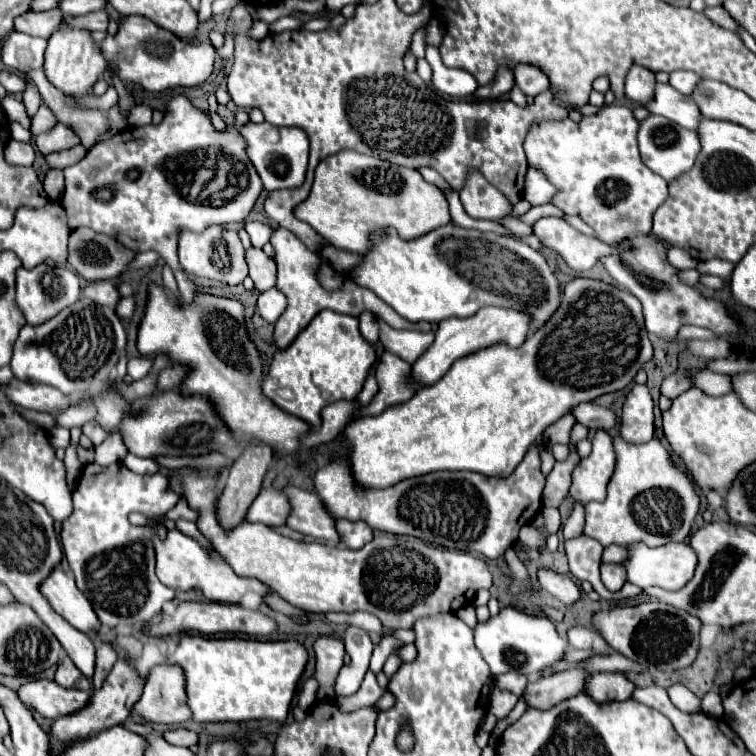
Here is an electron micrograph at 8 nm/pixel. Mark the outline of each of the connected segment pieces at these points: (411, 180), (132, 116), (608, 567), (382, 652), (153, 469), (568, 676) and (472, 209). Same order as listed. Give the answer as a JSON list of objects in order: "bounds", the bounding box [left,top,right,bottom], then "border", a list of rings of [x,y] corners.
[{"bounds":[295,150,451,254],"border":[[[341,150],[315,168],[309,200],[295,208],[295,216],[315,228],[331,246],[357,254],[369,248],[367,236],[383,226],[393,226],[401,238],[411,240],[451,222],[443,192],[425,182],[417,170],[369,158],[355,150]]]},{"bounds":[129,104,151,126],"border":[[[135,104],[129,112],[129,124],[131,126],[147,126],[151,124],[151,108],[147,104]]]},{"bounds":[601,564,625,592],"border":[[[603,564],[601,566],[601,580],[609,592],[619,592],[625,584],[623,568],[619,568],[619,564]]]},{"bounds":[371,636,403,674],"border":[[[389,636],[389,638],[381,638],[381,642],[379,644],[375,644],[373,646],[373,656],[371,656],[371,670],[377,674],[377,672],[381,672],[381,668],[383,668],[383,662],[387,660],[387,656],[393,652],[393,648],[397,646],[397,644],[401,644],[403,646],[403,642],[399,642],[397,638],[393,638],[393,636]]]},{"bounds":[123,453,159,474],"border":[[[131,453],[123,459],[123,464],[139,474],[154,474],[159,471],[159,465],[152,458],[140,458]]]},{"bounds":[525,668,589,708],"border":[[[569,668],[549,676],[531,680],[525,690],[525,700],[531,708],[551,708],[559,700],[567,700],[585,692],[589,672],[585,668]]]},{"bounds":[459,170,513,220],"border":[[[469,170],[465,178],[465,186],[459,190],[461,204],[465,212],[471,218],[485,218],[495,220],[509,216],[513,212],[513,204],[503,196],[499,190],[495,190],[493,184],[489,184],[479,170]]]}]

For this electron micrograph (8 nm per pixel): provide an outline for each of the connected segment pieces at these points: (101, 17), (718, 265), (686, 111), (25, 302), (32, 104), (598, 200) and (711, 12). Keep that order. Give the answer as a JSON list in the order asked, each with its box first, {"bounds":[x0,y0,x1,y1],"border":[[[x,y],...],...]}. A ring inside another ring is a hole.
[{"bounds":[63,10,109,32],"border":[[[103,10],[103,12],[91,12],[87,16],[79,16],[79,18],[65,18],[63,24],[71,24],[75,28],[87,28],[91,32],[97,32],[97,30],[107,30],[109,26],[109,14]]]},{"bounds":[697,260,735,282],"border":[[[705,260],[705,262],[699,262],[697,270],[701,274],[713,274],[713,276],[719,276],[721,280],[729,282],[731,280],[731,272],[733,272],[735,264],[727,262],[727,260]]]},{"bounds":[645,84,699,130],"border":[[[655,84],[655,98],[649,100],[645,104],[645,108],[649,110],[649,114],[657,114],[657,116],[665,116],[677,124],[681,124],[687,130],[695,130],[699,124],[699,110],[695,108],[695,102],[677,92],[673,86],[669,84]]]},{"bounds":[17,264,81,326],"border":[[[39,264],[31,270],[27,268],[19,268],[17,270],[17,304],[23,310],[27,324],[31,326],[39,326],[43,322],[47,322],[49,318],[57,316],[63,308],[75,304],[81,296],[81,284],[79,284],[79,276],[61,266],[61,264]]]},{"bounds":[23,80,41,120],"border":[[[29,80],[29,88],[23,92],[23,104],[25,104],[25,110],[27,110],[27,116],[29,120],[35,116],[37,108],[41,106],[41,98],[39,98],[39,92],[37,88],[33,86],[33,82]]]},{"bounds":[525,104,667,244],"border":[[[619,104],[603,106],[597,114],[583,116],[581,122],[573,122],[569,116],[563,120],[543,120],[531,124],[525,138],[525,154],[529,164],[537,164],[539,170],[547,174],[551,184],[555,186],[555,196],[551,204],[571,216],[579,216],[585,224],[595,230],[595,236],[613,244],[631,236],[631,232],[651,232],[655,210],[667,200],[667,180],[653,174],[641,162],[635,132],[639,122],[633,118],[633,112]]]},{"bounds":[705,6,737,30],"border":[[[723,6],[705,8],[705,16],[707,16],[709,20],[717,22],[717,24],[719,24],[719,26],[723,26],[723,28],[729,28],[729,30],[735,30],[735,26],[737,26],[737,22],[735,22],[735,20],[731,20],[729,12],[727,12]]]}]

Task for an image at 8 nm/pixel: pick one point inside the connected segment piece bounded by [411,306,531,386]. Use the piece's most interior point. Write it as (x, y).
(456, 337)

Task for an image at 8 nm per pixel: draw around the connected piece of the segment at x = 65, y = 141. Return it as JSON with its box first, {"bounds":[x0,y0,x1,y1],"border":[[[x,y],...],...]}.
{"bounds":[35,124,79,154],"border":[[[55,124],[49,132],[39,134],[35,138],[37,148],[41,150],[41,154],[51,154],[51,152],[61,152],[67,148],[73,148],[79,144],[79,138],[73,130],[69,130],[65,124]]]}

